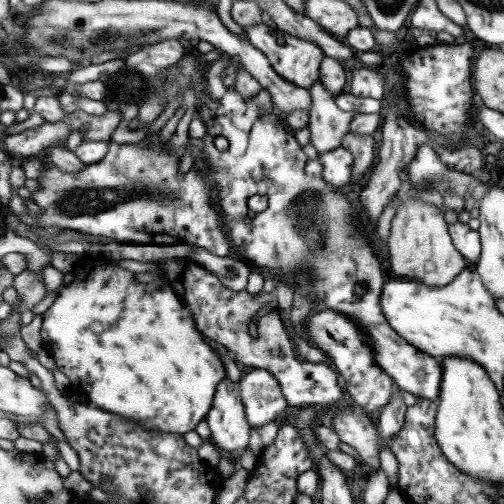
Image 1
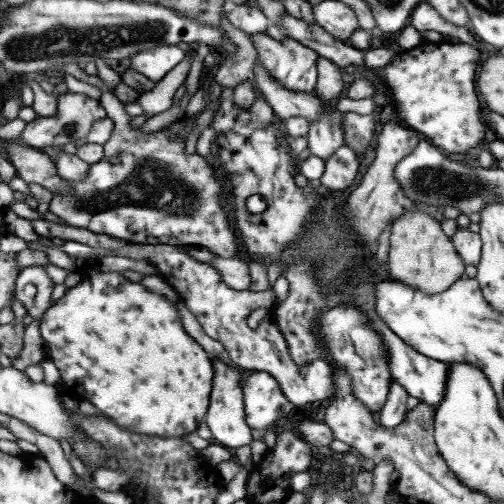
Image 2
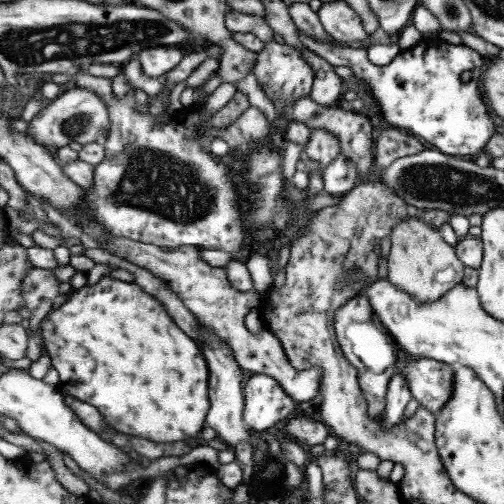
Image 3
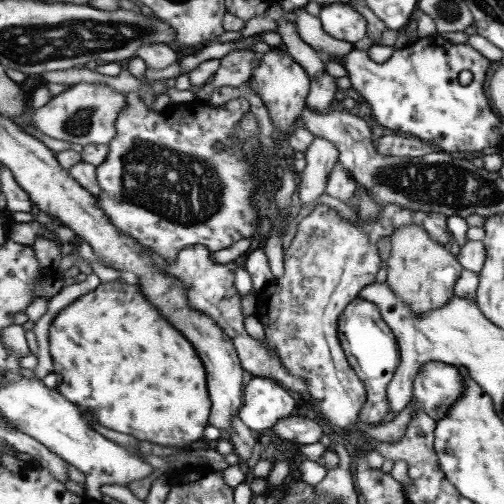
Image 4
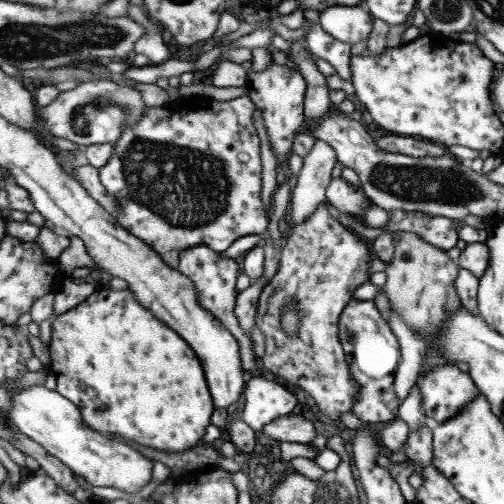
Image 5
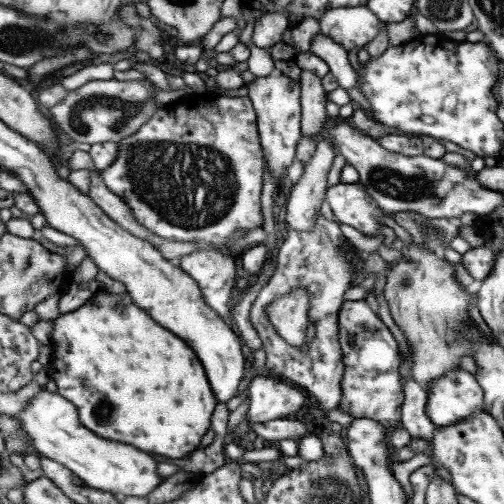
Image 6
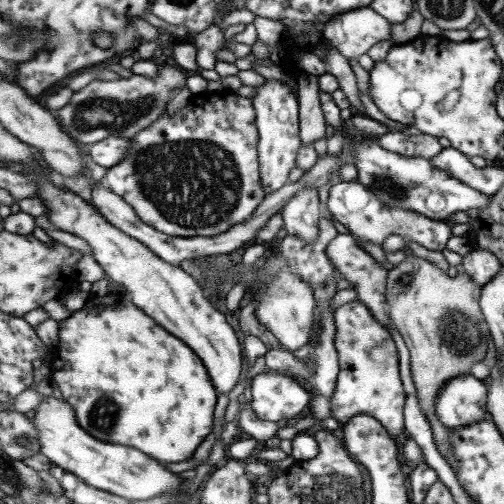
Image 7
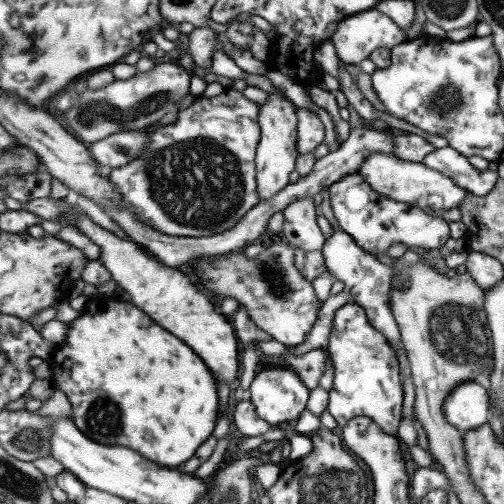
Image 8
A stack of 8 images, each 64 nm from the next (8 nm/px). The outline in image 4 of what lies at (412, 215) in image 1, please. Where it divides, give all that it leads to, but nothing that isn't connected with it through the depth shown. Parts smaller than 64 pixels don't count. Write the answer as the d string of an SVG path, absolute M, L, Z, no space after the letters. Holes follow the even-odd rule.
M405 226L391 236L391 258L387 262L387 282L403 302L407 302L415 314L429 314L447 302L459 286L459 274L463 274L463 264L455 260L441 244L437 244L423 226Z

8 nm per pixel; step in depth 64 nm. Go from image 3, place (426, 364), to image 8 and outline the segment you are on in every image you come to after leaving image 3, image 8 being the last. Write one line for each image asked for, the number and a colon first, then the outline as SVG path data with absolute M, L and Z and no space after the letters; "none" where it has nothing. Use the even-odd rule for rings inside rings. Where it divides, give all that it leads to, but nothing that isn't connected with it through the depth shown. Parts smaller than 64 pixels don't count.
4: M429 362L421 368L415 380L415 400L419 402L419 410L433 418L433 422L441 420L453 404L463 398L463 378L457 372L457 366L449 366L443 362Z
5: M455 364L431 368L431 372L425 374L417 384L423 394L425 414L433 424L449 422L479 396L471 376L457 370Z
6: M451 370L447 372L445 376L437 378L435 382L431 382L431 388L427 390L429 392L429 418L431 418L431 424L433 426L439 426L439 428L447 428L447 426L455 426L457 422L473 416L475 412L481 410L483 406L483 390L479 388L479 384L475 382L475 376L463 372L463 370Z
7: M453 378L447 382L447 386L443 386L439 398L435 398L435 416L451 430L477 424L487 418L485 396L485 386L477 378Z
8: M461 382L445 402L445 418L457 432L465 434L489 422L489 396L483 386Z

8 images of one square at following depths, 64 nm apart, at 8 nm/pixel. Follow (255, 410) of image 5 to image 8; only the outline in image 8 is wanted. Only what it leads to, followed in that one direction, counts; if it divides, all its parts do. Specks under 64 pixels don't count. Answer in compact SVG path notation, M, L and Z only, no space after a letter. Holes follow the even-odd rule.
M261 366L257 370L257 376L253 380L253 386L249 390L249 398L257 410L257 414L269 422L271 426L279 426L279 424L295 424L299 420L299 416L303 414L303 410L309 408L309 400L311 400L311 390L303 384L303 380L299 378L299 374L295 370L287 370L287 368L271 368L271 366Z

